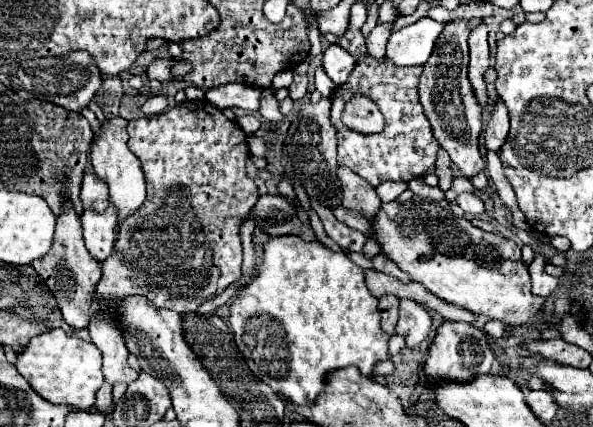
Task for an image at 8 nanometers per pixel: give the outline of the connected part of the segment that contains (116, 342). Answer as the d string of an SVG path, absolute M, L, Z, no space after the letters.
M111 317L93 319L89 325L91 341L103 353L103 375L111 385L115 383L131 383L137 379L137 371L127 365L127 347L121 337L121 329L115 325Z

